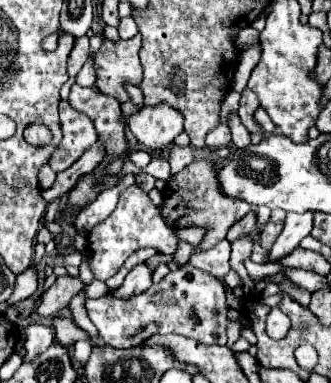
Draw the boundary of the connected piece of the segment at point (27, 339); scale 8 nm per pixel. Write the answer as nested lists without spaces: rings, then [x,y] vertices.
[[[31,324],[27,328],[19,330],[21,340],[25,344],[25,356],[23,362],[33,362],[41,352],[45,352],[55,340],[53,340],[53,328],[41,326],[41,324]]]

